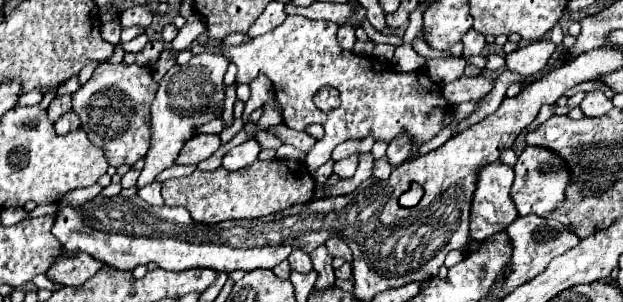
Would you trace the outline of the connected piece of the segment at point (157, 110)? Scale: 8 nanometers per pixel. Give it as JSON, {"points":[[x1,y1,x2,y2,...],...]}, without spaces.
{"points":[[196,55,186,65,174,65,160,81,160,89,152,103,152,145,146,155,146,165,140,173,138,187,154,181,158,173,172,167,182,145,192,137,192,131,222,115,224,83,222,77,228,69,228,59,222,55]]}

